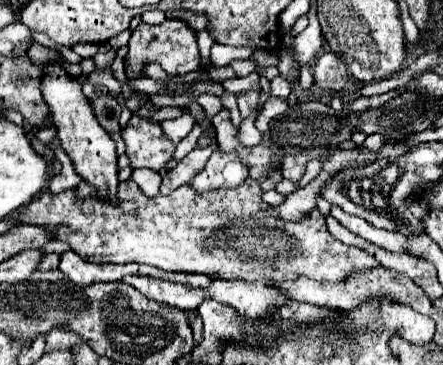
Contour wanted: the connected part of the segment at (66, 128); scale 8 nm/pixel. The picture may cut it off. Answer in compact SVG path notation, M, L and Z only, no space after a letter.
M50 61L44 65L44 73L42 73L42 95L50 107L60 145L68 153L68 157L74 161L78 175L86 183L90 183L98 189L96 195L106 197L116 203L116 189L118 189L116 145L114 145L112 137L98 123L98 119L92 111L90 99L86 99L82 93L82 85L64 71L60 61Z

